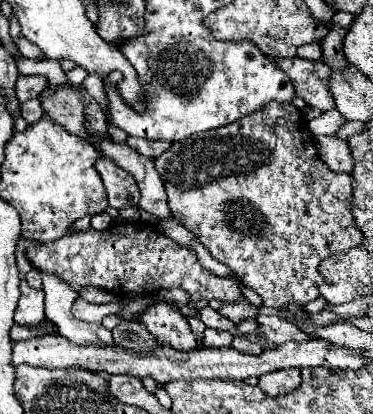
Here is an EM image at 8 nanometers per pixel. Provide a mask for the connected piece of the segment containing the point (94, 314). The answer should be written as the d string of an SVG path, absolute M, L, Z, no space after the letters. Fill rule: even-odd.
M78 296L78 300L74 300L72 312L74 312L74 316L78 320L84 320L84 322L102 322L104 316L118 314L120 312L120 304L118 302L112 302L112 304L98 306L98 304L88 304L88 302L84 302Z

